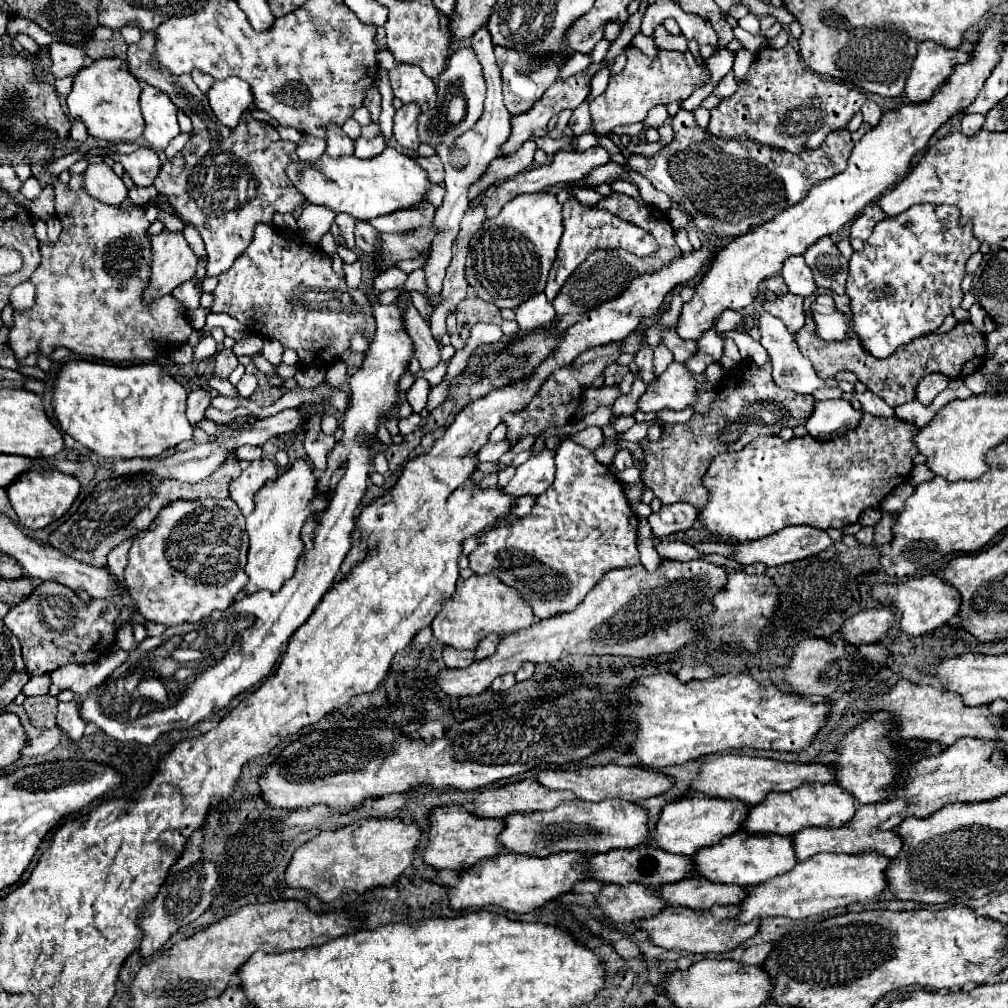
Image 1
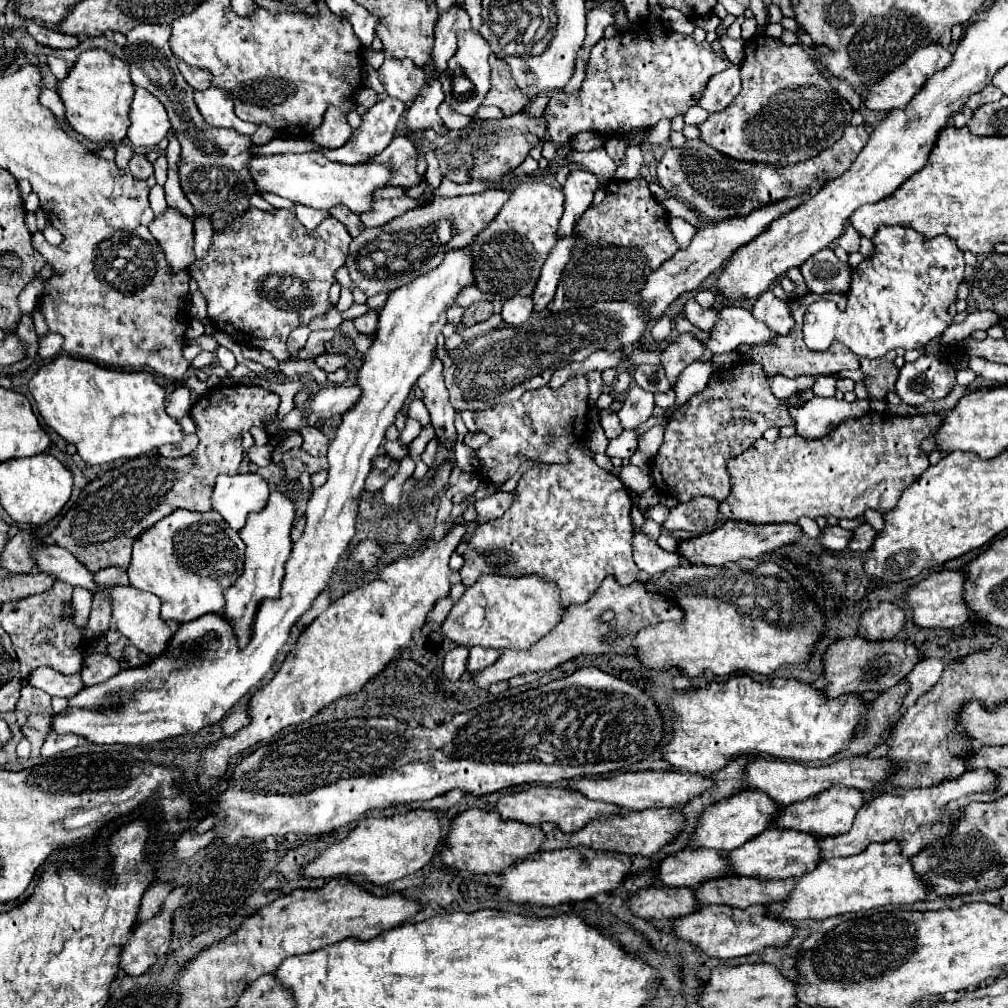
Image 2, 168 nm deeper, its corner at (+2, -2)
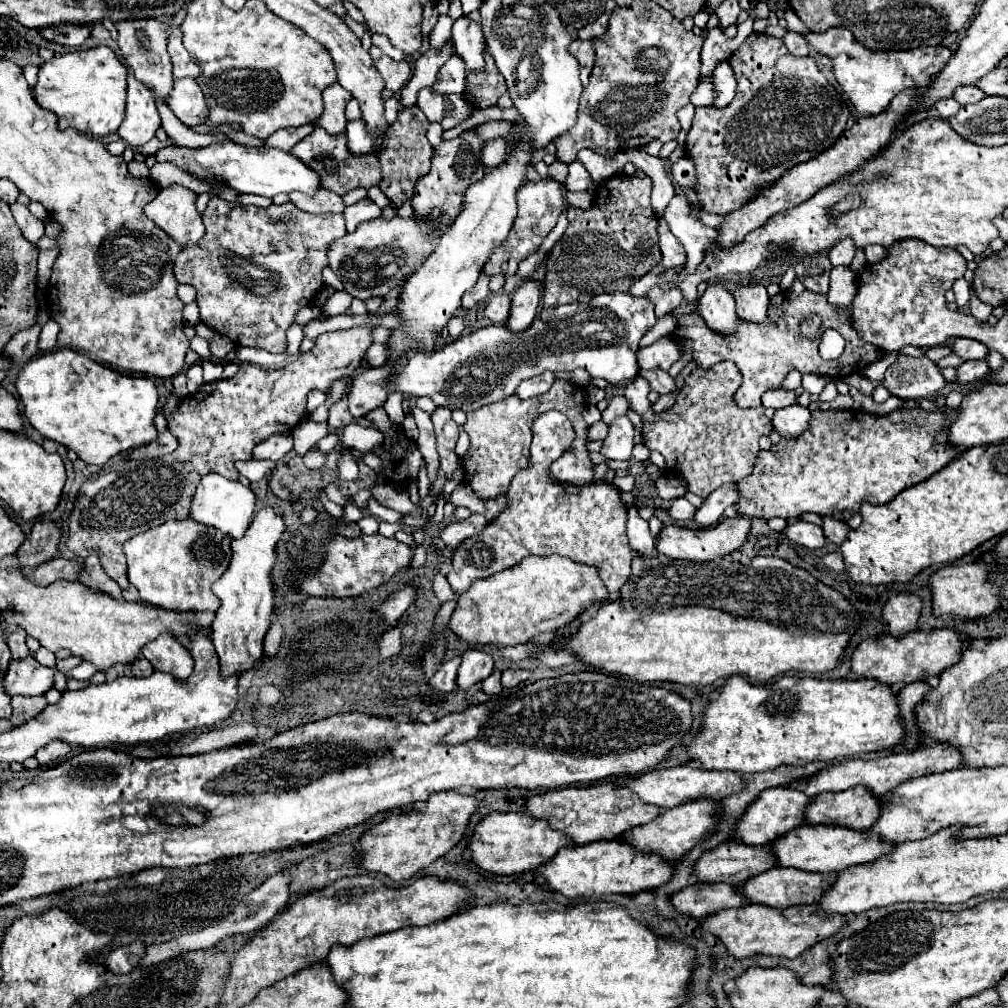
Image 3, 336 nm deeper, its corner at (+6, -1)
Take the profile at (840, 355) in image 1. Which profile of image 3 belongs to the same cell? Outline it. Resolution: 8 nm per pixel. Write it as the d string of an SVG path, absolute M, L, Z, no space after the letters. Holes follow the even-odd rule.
M781 291L777 293L771 303L769 303L769 315L771 319L777 323L775 327L761 327L755 323L741 323L739 331L731 337L723 337L715 331L711 331L701 317L697 315L681 315L677 317L679 321L679 331L677 331L677 339L679 343L683 343L683 351L691 349L693 351L693 359L699 363L699 367L713 367L719 361L733 361L739 367L739 373L743 375L743 383L735 393L735 401L739 407L759 407L761 403L761 395L769 389L777 389L785 375L793 369L797 369L799 373L817 373L817 375L829 375L829 377L847 377L851 373L855 373L855 367L867 367L867 363L875 363L883 357L883 351L879 351L877 347L871 345L861 345L859 347L859 335L857 331L851 327L849 317L841 311L835 309L833 305L829 305L827 295L819 295L819 293L811 293L811 291L803 291L803 295L795 295L793 291ZM807 313L821 313L823 315L823 323L825 329L835 329L843 335L845 339L845 351L837 361L825 361L821 359L817 347L819 347L819 339L809 341L805 337L801 337L799 333L799 321L803 315Z

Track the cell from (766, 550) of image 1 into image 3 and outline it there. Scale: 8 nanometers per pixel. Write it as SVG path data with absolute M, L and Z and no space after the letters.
M739 515L733 519L723 519L721 523L717 523L715 527L709 529L685 529L685 527L677 527L677 525L667 525L661 529L659 539L657 539L657 547L659 553L671 557L671 559L685 559L685 561L713 561L713 559L721 559L725 555L729 555L731 551L739 549L751 531L751 519Z

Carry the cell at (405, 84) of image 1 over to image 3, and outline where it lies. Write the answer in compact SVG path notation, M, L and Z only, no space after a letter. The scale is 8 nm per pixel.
M371 47L371 59L373 67L379 71L379 75L385 81L385 87L391 89L393 93L399 93L407 81L411 79L411 67L407 61L393 61L385 53L381 53L377 47Z

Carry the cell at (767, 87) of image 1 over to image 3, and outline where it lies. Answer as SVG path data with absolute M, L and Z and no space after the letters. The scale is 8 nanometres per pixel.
M751 33L751 35L747 37L747 41L731 55L729 63L731 63L731 69L735 71L735 77L737 77L735 99L733 99L727 107L723 107L723 109L717 109L717 107L699 107L699 109L695 109L693 125L691 125L691 129L689 129L689 133L687 133L687 141L685 141L685 145L687 145L687 157L691 157L693 163L695 163L695 167L697 167L697 187L695 187L695 193L697 193L697 189L699 189L697 199L699 199L699 203L703 205L705 211L709 211L709 213L719 213L719 215L727 215L729 211L739 209L743 203L747 203L749 199L753 199L763 187L775 183L785 171L789 171L791 167L795 167L795 165L799 165L799 163L803 163L803 161L807 161L807 159L813 159L815 155L819 155L819 153L823 153L825 149L829 149L829 147L837 141L837 137L843 133L845 123L847 123L847 117L849 117L849 109L847 109L845 99L843 99L841 93L829 83L829 79L827 79L825 73L817 67L817 63L813 61L813 57L809 57L809 55L807 55L807 57L795 57L795 55L791 55L791 53L785 49L785 43L783 43L781 39L777 39L777 37L769 37L769 35L765 35L765 33Z

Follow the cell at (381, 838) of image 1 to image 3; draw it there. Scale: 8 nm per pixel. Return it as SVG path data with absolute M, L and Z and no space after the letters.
M457 791L435 793L427 801L425 811L389 815L387 819L365 831L359 837L361 847L357 849L357 855L353 859L367 871L379 871L393 881L407 881L459 843L469 815L475 813L479 801L481 797L477 795L459 795Z

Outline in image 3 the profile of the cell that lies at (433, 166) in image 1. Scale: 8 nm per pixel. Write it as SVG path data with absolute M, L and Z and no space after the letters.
M321 127L315 129L309 137L299 141L291 153L297 159L303 159L311 169L315 169L321 175L321 185L329 191L335 191L337 195L345 195L347 191L355 187L375 187L381 181L381 171L379 171L379 161L377 155L363 155L355 157L347 151L347 137L345 135L327 135Z

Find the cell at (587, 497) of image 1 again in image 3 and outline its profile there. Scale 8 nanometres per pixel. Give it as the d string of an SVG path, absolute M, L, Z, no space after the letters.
M545 411L533 421L529 467L513 477L505 493L507 507L481 533L465 539L453 553L453 569L447 581L455 593L467 591L475 579L519 565L527 555L563 555L575 563L597 567L609 597L619 597L623 583L631 575L633 559L625 535L627 507L613 483L593 481L589 485L573 485L551 479L551 463L563 455L573 439L571 421L559 411Z

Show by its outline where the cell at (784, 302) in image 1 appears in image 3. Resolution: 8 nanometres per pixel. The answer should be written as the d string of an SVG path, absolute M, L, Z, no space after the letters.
M745 285L733 293L737 301L737 315L747 323L769 325L769 295L763 285Z

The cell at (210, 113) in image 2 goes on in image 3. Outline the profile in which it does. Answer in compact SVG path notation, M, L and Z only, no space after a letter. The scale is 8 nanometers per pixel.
M177 79L169 95L169 109L187 127L203 125L207 121L207 103L195 79Z

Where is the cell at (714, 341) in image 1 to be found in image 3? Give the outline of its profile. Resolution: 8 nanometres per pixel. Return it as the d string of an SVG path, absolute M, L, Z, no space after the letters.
M661 337L655 343L643 347L637 351L637 361L641 369L663 369L669 371L669 367L679 361L683 355L683 347L675 337Z

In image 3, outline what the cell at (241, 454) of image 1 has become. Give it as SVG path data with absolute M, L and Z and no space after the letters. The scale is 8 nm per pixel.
M271 435L263 443L257 443L255 445L253 457L255 459L271 459L271 461L277 461L285 453L289 453L291 449L293 449L293 437L291 435Z

